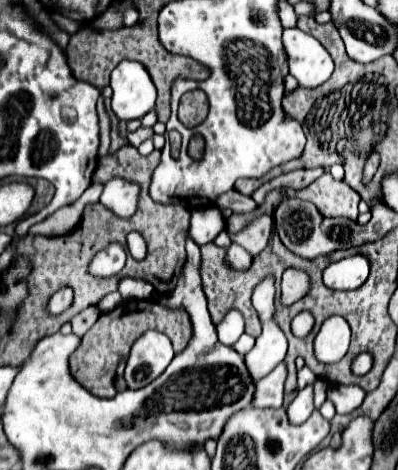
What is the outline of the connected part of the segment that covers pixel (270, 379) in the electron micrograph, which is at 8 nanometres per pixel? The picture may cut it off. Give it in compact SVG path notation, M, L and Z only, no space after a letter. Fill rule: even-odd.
M281 362L267 378L255 384L251 406L253 408L281 408L285 378L287 378L287 370L285 370L285 364Z

